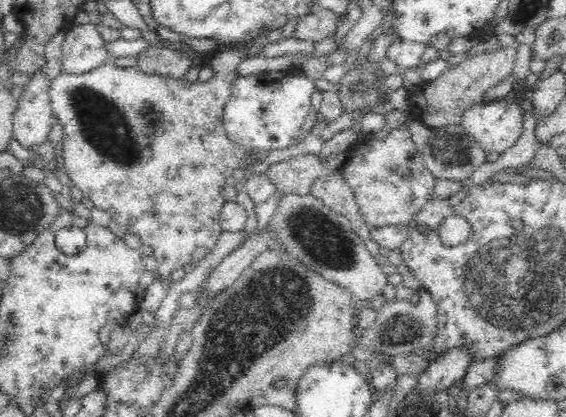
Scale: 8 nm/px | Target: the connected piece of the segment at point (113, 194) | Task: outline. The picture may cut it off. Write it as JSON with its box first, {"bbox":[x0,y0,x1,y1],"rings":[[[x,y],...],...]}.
{"bbox":[49,49,255,277],"rings":[[[218,49],[217,55],[213,58],[212,69],[213,77],[206,82],[190,82],[186,79],[169,77],[167,75],[153,75],[143,73],[137,66],[130,68],[117,67],[112,62],[105,62],[99,67],[88,71],[87,73],[68,74],[61,72],[57,77],[51,80],[49,97],[51,100],[52,114],[62,127],[63,163],[72,185],[82,191],[84,200],[88,205],[99,209],[104,209],[111,215],[112,221],[115,221],[120,227],[125,227],[129,234],[139,236],[141,242],[153,248],[153,257],[157,260],[157,274],[162,277],[169,275],[176,269],[182,269],[184,265],[199,262],[203,257],[209,255],[211,249],[215,247],[217,239],[223,233],[223,227],[220,222],[220,211],[224,206],[225,198],[222,189],[231,183],[233,171],[239,167],[243,158],[247,157],[255,150],[246,151],[240,145],[233,143],[224,132],[223,108],[230,96],[232,83],[239,77],[237,66],[242,61],[242,51],[239,49],[224,50]]]}

